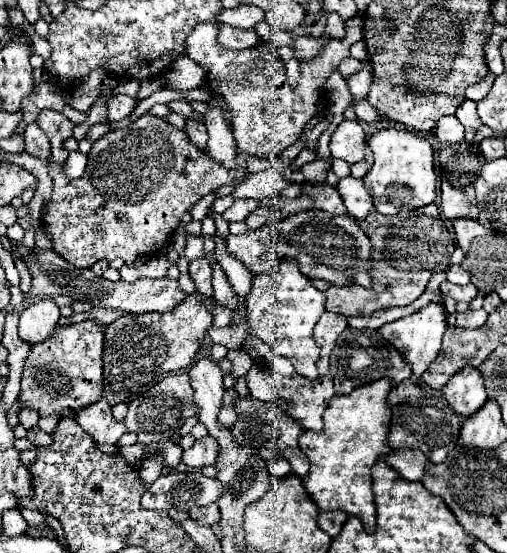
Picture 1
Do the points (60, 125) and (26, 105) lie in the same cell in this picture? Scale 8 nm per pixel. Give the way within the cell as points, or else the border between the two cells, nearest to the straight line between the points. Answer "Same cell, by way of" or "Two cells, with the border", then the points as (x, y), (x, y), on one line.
Two cells, with the border (36, 123), (37, 116), (44, 109), (53, 109), (65, 114), (65, 116), (67, 116), (67, 118), (69, 118), (69, 120), (71, 120), (76, 125)

